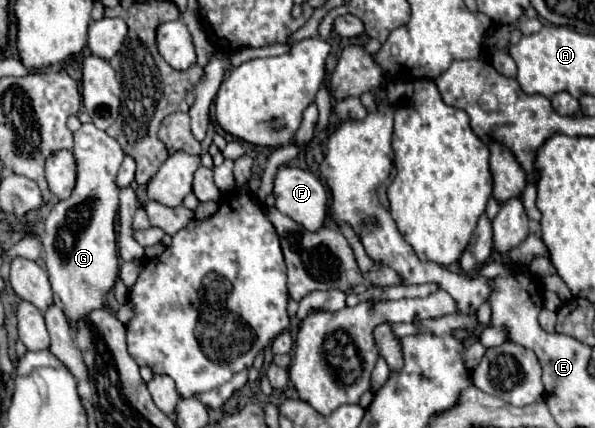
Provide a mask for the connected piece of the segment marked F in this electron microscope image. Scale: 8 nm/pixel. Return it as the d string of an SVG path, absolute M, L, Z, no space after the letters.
M283 166L277 172L275 178L275 208L283 214L287 214L289 218L293 218L297 224L301 224L305 230L309 232L317 232L323 228L325 220L327 220L327 208L329 208L329 194L327 188L323 186L323 182L319 180L319 176L315 176L313 172L295 168L295 166Z

